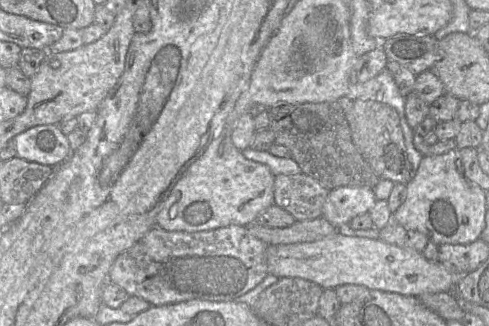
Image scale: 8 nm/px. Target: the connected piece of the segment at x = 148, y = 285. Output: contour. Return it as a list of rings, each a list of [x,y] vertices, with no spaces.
[[[231,225],[199,232],[166,231],[154,226],[115,259],[108,273],[108,281],[124,289],[130,296],[146,300],[151,306],[193,299],[232,301],[252,290],[268,275],[267,247],[268,244],[252,235],[246,226]]]

